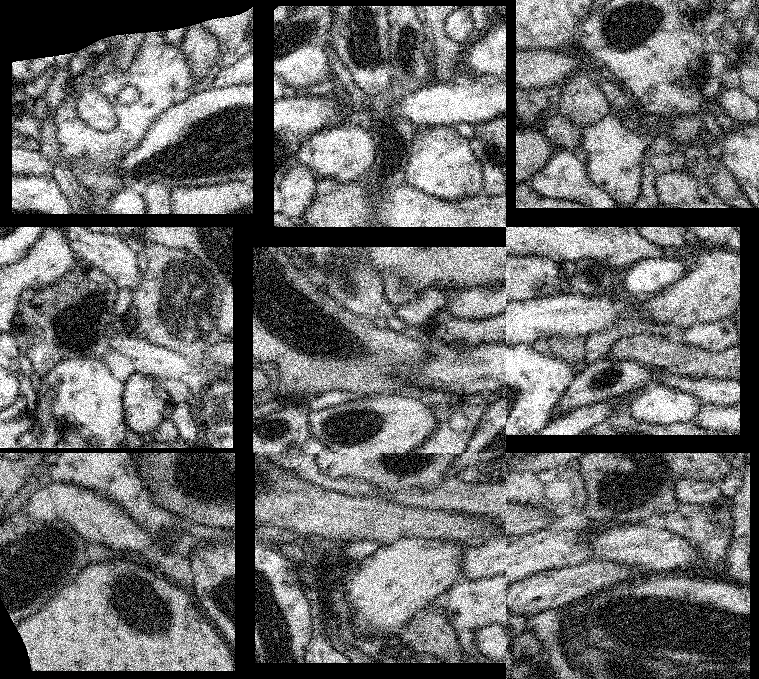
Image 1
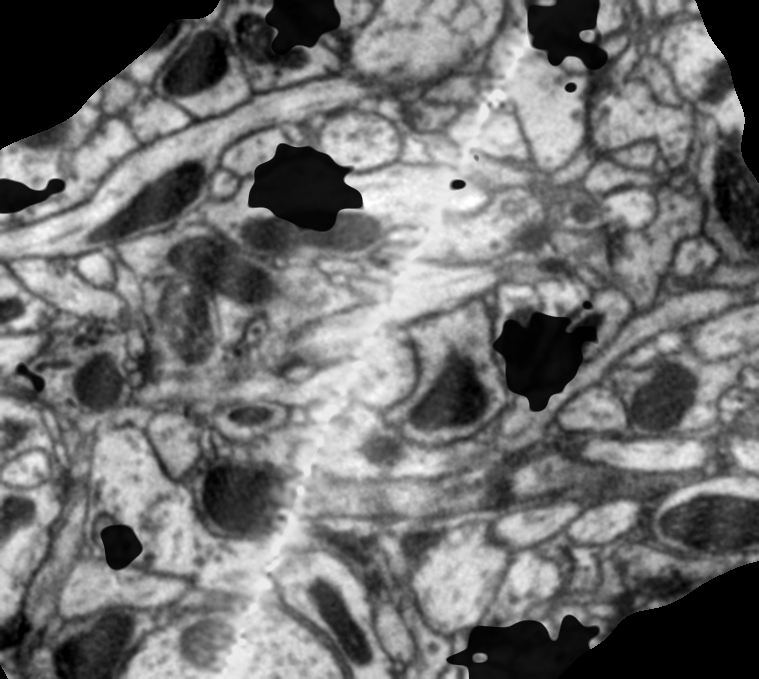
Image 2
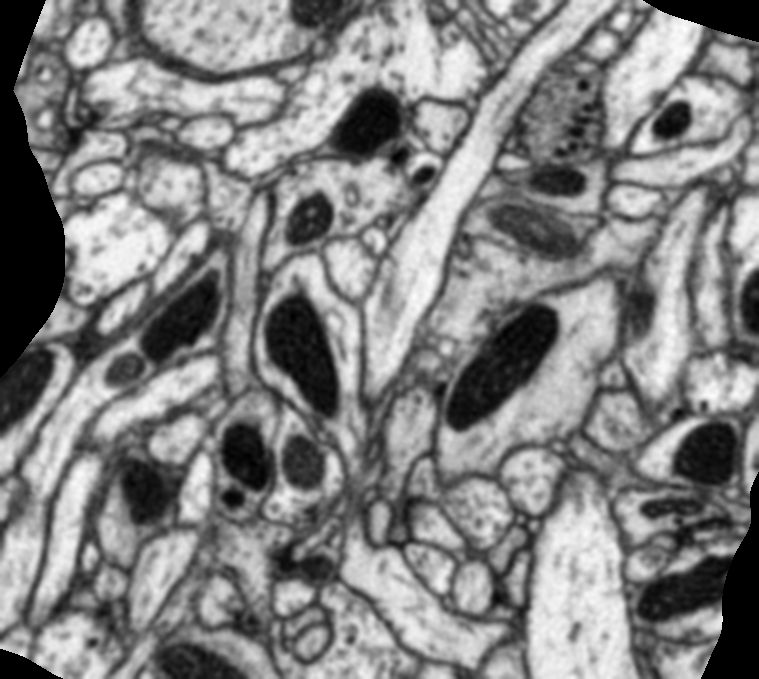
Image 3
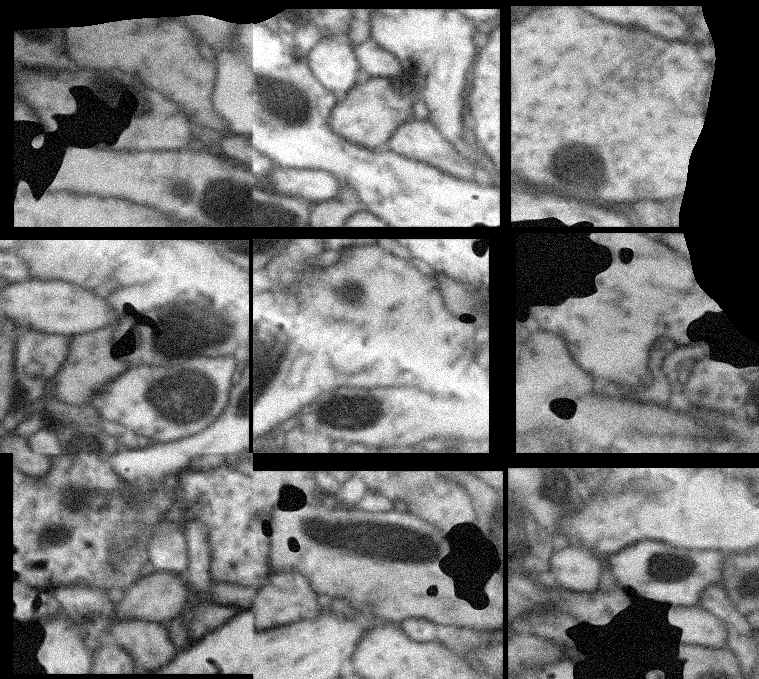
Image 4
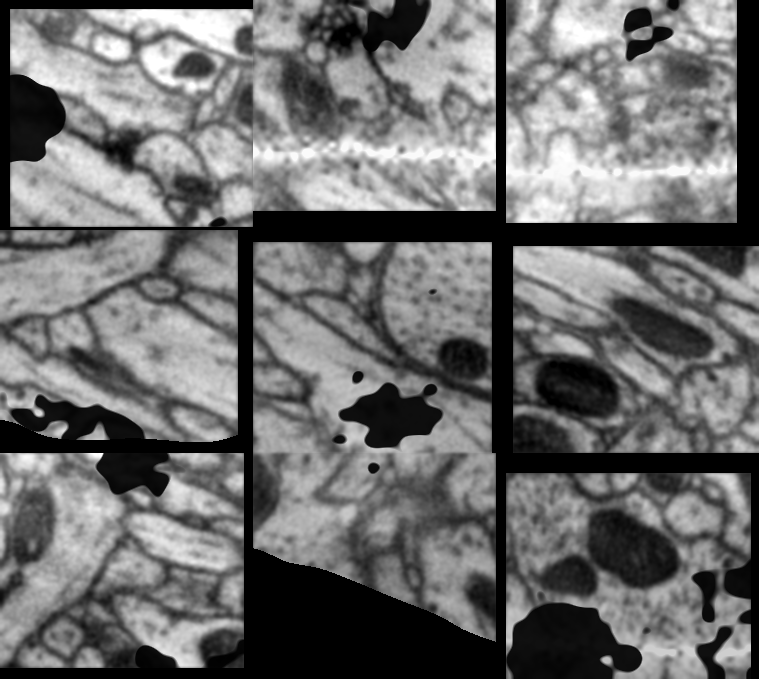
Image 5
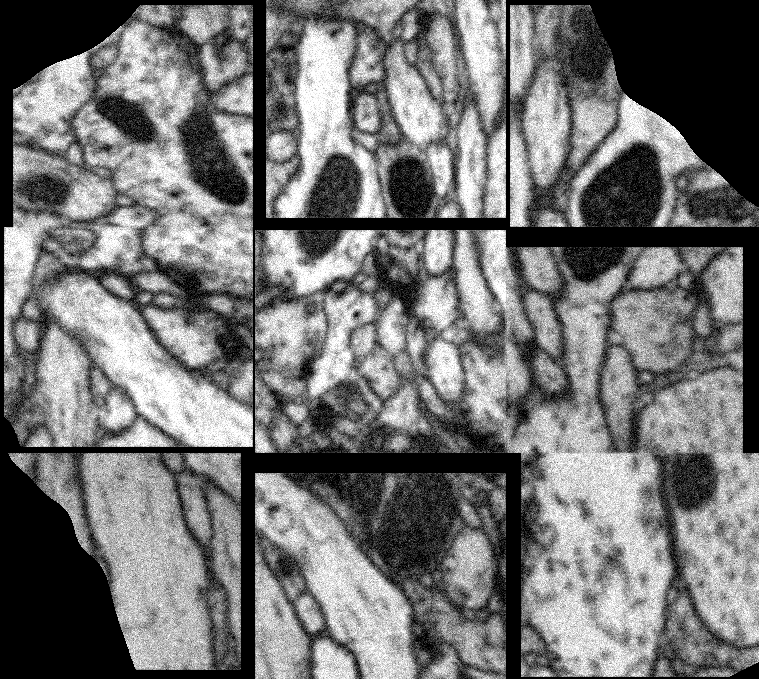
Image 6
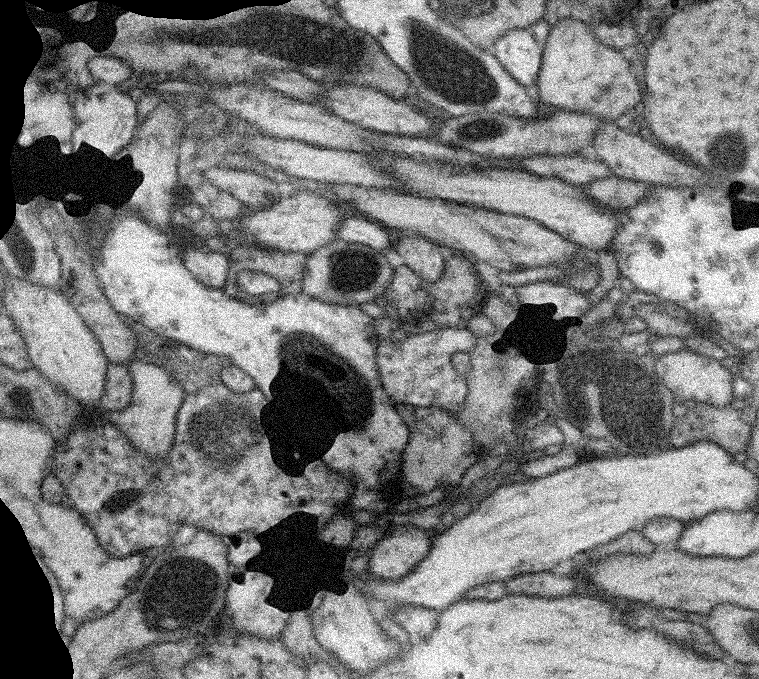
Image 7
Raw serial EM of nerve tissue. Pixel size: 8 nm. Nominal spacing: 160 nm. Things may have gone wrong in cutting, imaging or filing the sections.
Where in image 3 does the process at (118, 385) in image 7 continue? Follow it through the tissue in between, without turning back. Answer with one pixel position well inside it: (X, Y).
(312, 641)

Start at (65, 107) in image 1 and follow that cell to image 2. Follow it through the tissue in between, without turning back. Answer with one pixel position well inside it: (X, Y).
(114, 139)

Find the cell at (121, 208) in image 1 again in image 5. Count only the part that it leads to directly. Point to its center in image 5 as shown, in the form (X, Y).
(112, 48)

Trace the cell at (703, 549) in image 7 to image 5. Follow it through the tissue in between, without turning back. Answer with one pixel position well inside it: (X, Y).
(184, 68)

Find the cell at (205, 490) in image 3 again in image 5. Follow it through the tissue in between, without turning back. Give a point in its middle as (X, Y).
(562, 343)

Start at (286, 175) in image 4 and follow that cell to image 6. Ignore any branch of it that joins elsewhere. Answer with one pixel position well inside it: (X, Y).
(537, 306)

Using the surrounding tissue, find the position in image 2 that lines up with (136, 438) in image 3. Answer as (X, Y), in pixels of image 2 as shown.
(632, 430)

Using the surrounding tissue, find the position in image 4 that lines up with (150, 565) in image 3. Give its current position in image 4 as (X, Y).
(29, 296)

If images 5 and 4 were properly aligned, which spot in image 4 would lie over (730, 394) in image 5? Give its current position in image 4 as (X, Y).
(313, 275)

